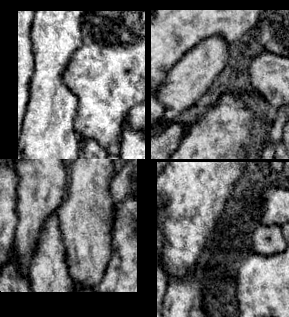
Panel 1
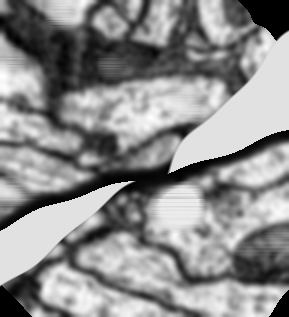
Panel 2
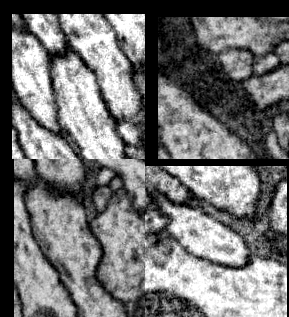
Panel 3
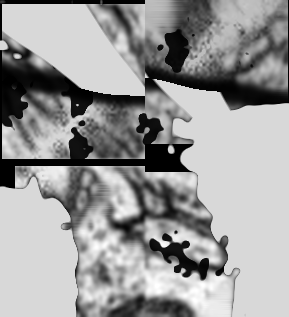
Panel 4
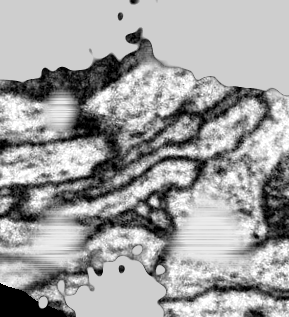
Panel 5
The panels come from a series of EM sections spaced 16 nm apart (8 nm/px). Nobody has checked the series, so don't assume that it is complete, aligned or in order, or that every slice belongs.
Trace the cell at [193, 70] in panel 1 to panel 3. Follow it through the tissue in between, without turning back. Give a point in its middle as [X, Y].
[202, 235]

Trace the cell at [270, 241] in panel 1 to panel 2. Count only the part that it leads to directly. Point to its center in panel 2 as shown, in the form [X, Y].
[110, 24]

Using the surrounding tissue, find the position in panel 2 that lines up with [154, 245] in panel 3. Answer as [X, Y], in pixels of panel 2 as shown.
[218, 201]

